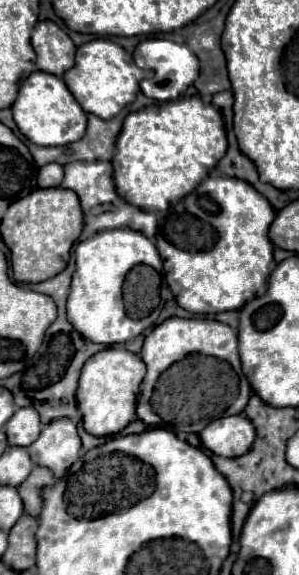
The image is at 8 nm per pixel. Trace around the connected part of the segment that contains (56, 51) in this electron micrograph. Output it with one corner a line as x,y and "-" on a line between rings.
51,20
40,21
31,30
31,46
35,50
34,71
63,76
75,64
75,44

